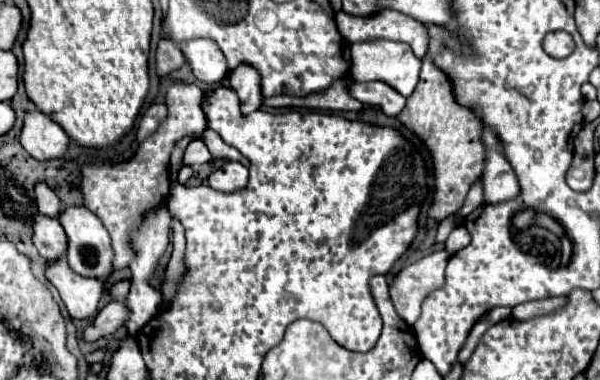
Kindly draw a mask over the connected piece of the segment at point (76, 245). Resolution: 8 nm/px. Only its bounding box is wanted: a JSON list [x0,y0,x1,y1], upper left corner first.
[58,207,112,281]

